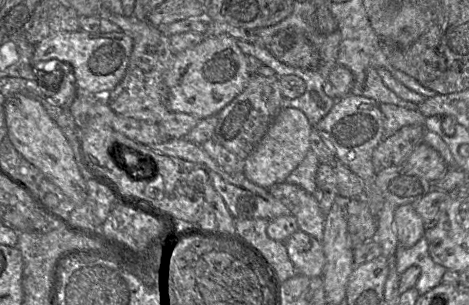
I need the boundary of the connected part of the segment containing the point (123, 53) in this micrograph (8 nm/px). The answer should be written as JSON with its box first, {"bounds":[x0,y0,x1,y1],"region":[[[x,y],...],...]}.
{"bounds":[34,31,133,94],"region":[[[85,31],[55,34],[34,46],[34,70],[54,72],[59,68],[73,73],[80,93],[109,94],[123,79],[133,49],[132,38],[123,31],[88,33]]]}

